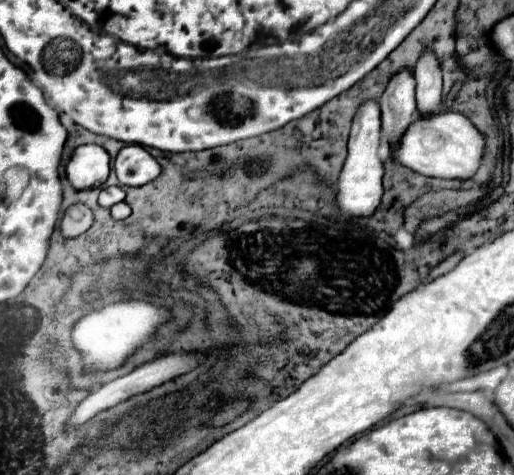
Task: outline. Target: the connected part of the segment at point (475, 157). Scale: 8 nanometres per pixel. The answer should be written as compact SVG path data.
M435 112L427 118L423 114L417 114L417 118L411 122L411 128L407 128L399 138L397 148L391 152L391 158L423 176L471 178L481 164L483 146L485 140L481 132L463 114Z

